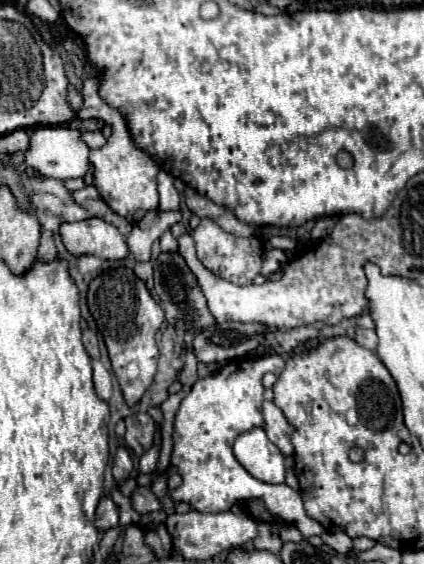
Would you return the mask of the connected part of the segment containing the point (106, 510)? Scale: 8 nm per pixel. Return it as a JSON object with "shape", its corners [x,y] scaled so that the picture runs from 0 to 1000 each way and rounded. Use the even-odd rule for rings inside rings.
{"shape":[[[236,883],[236,894],[226,901],[226,922],[222,922],[231,940],[255,940],[255,936],[274,936],[278,933],[278,901],[259,883]]]}

